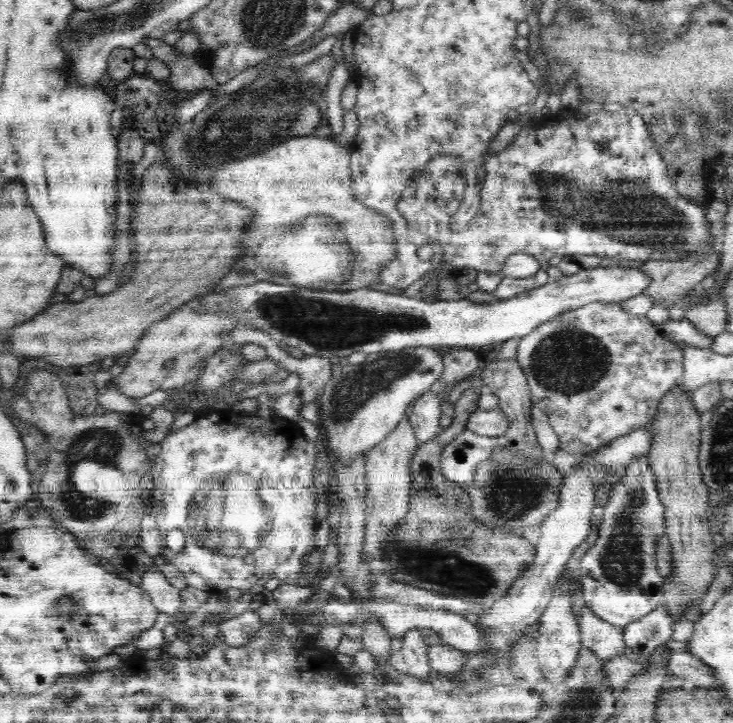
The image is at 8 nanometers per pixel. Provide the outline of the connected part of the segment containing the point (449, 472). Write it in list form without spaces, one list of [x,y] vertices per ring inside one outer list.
[[[465,429],[454,442],[444,448],[444,452],[440,455],[440,468],[443,475],[448,481],[458,483],[466,490],[467,486],[473,481],[473,474],[476,467],[483,463],[498,446],[503,443],[500,437],[479,436],[468,429]]]

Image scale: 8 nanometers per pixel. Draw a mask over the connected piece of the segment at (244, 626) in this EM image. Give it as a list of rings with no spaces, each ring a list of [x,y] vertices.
[[[244,611],[240,616],[220,622],[219,640],[230,646],[244,646],[253,640],[254,635],[261,630],[262,620],[253,612]]]

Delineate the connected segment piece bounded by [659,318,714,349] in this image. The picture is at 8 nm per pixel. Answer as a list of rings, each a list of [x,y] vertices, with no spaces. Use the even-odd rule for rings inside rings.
[[[686,318],[683,320],[671,320],[659,326],[662,336],[674,344],[684,343],[700,349],[710,349],[713,346],[713,338],[705,336],[697,330]]]

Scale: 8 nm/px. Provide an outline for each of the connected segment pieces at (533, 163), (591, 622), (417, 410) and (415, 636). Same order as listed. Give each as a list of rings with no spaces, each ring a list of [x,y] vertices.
[[[629,106],[618,112],[602,110],[583,114],[583,118],[546,122],[542,128],[522,128],[506,149],[485,158],[479,211],[466,230],[453,234],[448,230],[450,210],[456,210],[460,203],[463,176],[464,161],[458,155],[431,158],[419,174],[407,182],[397,209],[407,220],[409,228],[419,230],[441,244],[443,257],[440,266],[451,264],[453,268],[498,274],[508,257],[516,252],[529,254],[539,262],[540,272],[532,276],[500,280],[493,293],[494,302],[515,298],[542,286],[546,269],[550,266],[548,261],[553,256],[591,254],[620,258],[622,262],[677,261],[692,253],[707,251],[710,245],[717,245],[712,226],[706,221],[706,210],[688,195],[677,191],[642,115]]]
[[[585,602],[579,616],[579,628],[582,646],[594,651],[604,661],[623,656],[626,650],[623,628],[600,619]]]
[[[430,390],[423,392],[411,405],[408,419],[416,439],[420,442],[426,443],[444,430],[440,426],[440,419],[443,415],[440,399],[438,393]]]
[[[421,629],[406,632],[401,640],[401,649],[389,656],[390,664],[400,672],[427,680],[433,668],[429,665],[426,639]]]

